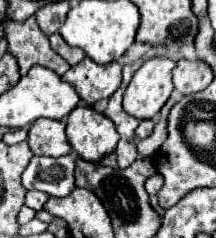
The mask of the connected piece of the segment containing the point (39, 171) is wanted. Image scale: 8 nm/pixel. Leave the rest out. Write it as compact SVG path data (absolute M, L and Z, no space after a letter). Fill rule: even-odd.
M33 157L21 175L25 189L37 189L53 197L65 197L75 189L75 157Z

